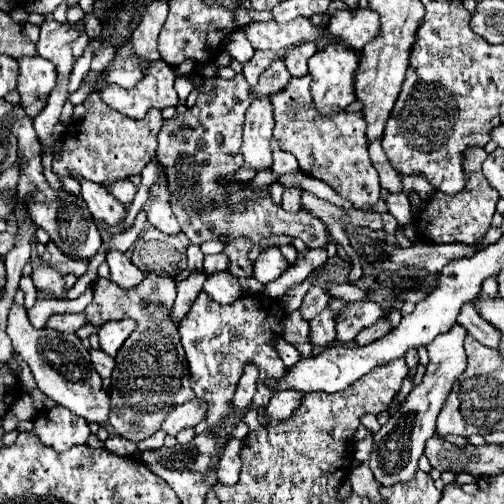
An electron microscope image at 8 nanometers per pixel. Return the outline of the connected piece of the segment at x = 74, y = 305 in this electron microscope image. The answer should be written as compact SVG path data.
M85 292L75 300L37 300L35 306L31 310L27 310L29 320L33 324L33 328L45 328L47 320L53 314L65 314L65 312L83 312L89 306L89 300L93 292Z

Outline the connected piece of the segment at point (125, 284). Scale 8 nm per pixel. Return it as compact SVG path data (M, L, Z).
M119 250L107 252L107 264L111 268L111 280L121 288L133 288L145 278L145 274L139 268L135 268L131 260Z

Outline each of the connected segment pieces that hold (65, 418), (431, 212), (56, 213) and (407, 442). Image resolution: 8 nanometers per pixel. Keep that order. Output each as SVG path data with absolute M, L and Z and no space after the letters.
M61 406L41 410L33 420L33 432L43 444L55 448L57 452L75 444L85 444L87 436L91 434L87 420L81 420L81 416Z
M467 148L467 158L465 158L467 184L461 192L453 196L439 190L431 192L429 200L425 202L423 210L419 212L415 220L415 232L419 240L431 242L431 244L443 244L443 242L473 244L473 242L479 242L487 234L487 230L491 228L491 218L495 214L499 192L481 174L481 164L485 162L485 156L487 152L483 148Z
M21 116L21 120L17 120L17 124L13 124L13 134L19 140L19 148L23 150L23 164L21 164L21 180L19 180L19 200L25 202L25 206L29 208L29 216L31 220L43 228L51 240L69 256L77 256L77 258L93 258L95 252L101 246L101 234L93 222L93 216L89 212L89 208L85 208L85 202L75 196L69 194L65 190L53 190L43 174L43 162L41 162L41 144L39 138L35 134L35 128L29 120L29 116Z
M455 324L455 328L445 332L445 336L437 336L437 340L433 340L433 344L427 346L429 364L427 364L427 372L425 372L421 384L413 386L413 390L401 402L399 410L373 436L369 468L375 476L375 480L381 482L383 486L403 484L403 482L413 480L413 476L417 472L417 462L425 448L425 442L435 434L435 418L439 416L439 412L451 392L453 382L467 368L467 356L465 356L465 348L463 348L465 334L467 334L465 328Z

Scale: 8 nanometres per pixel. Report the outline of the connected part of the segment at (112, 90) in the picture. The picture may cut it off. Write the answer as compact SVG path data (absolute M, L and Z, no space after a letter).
M139 58L139 60L141 60L141 66L143 66L143 78L137 82L137 86L121 88L117 84L101 84L99 90L97 90L101 100L109 108L113 108L113 110L117 110L117 112L121 112L121 114L125 114L133 120L141 120L151 108L163 110L167 106L177 106L179 104L177 92L173 88L173 82L177 78L175 70L169 68L169 64L165 64L163 60L157 60L157 62L151 62L151 60L145 60L145 58Z

